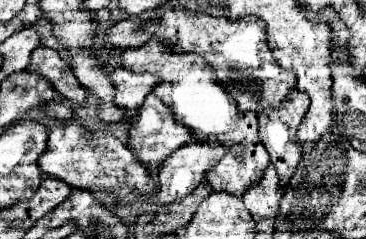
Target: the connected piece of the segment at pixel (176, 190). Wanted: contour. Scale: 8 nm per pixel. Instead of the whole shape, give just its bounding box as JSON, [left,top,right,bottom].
[157,142,223,204]

